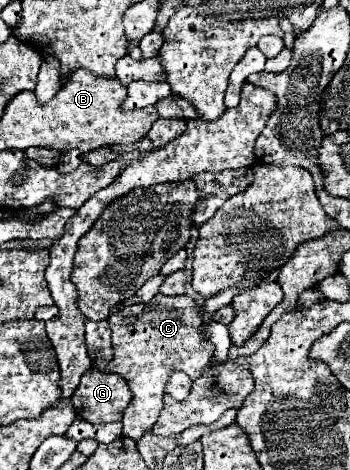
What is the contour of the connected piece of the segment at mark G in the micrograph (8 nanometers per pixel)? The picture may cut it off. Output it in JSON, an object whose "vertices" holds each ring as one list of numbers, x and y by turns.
{"vertices":[[89,369,81,377,73,405,79,417,93,425,99,425,121,421,123,411,131,403,131,397,133,393,121,375,95,373,95,369]]}

